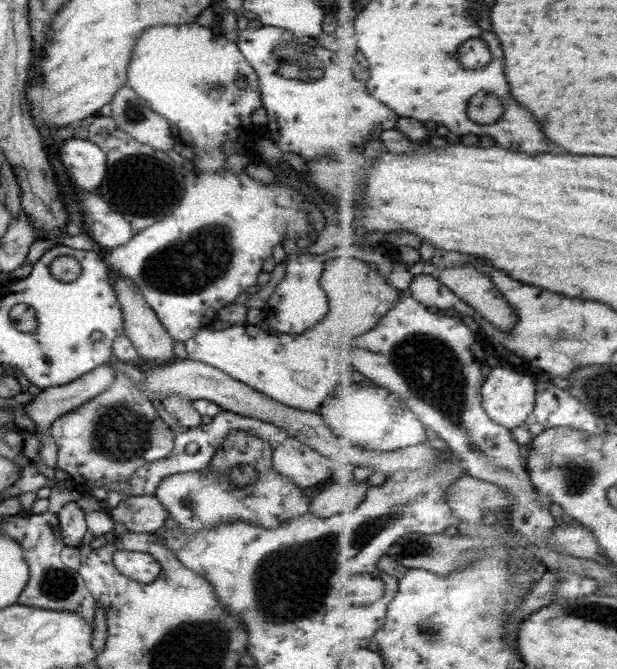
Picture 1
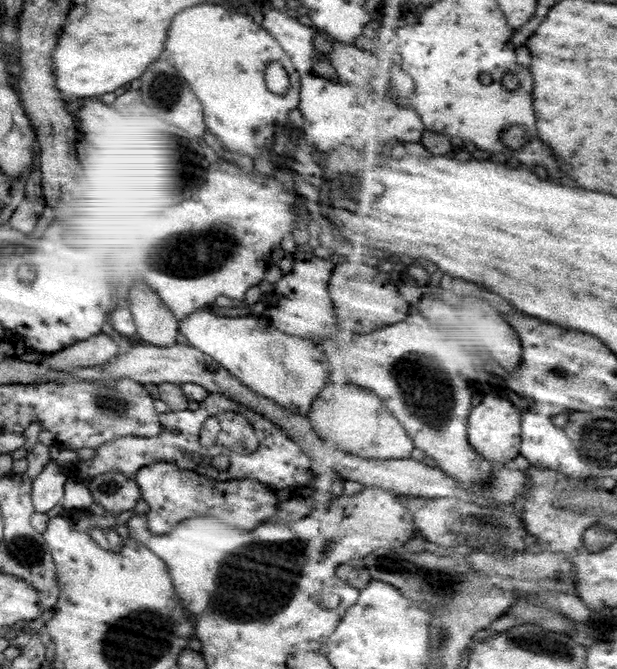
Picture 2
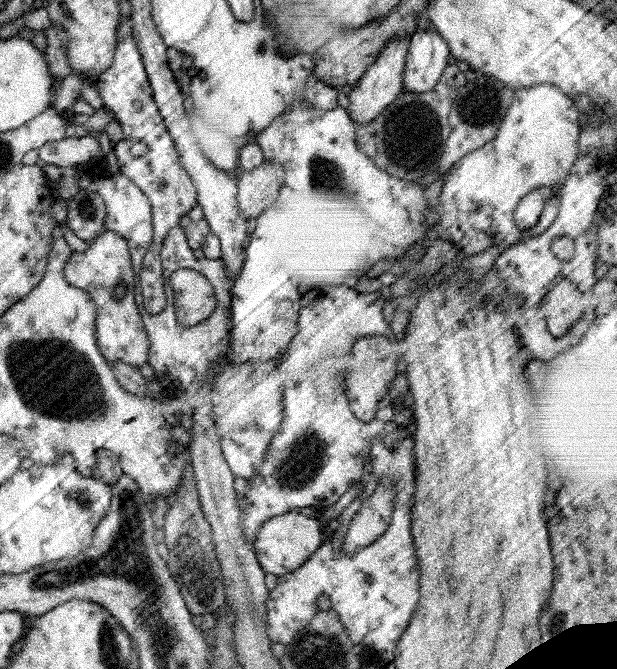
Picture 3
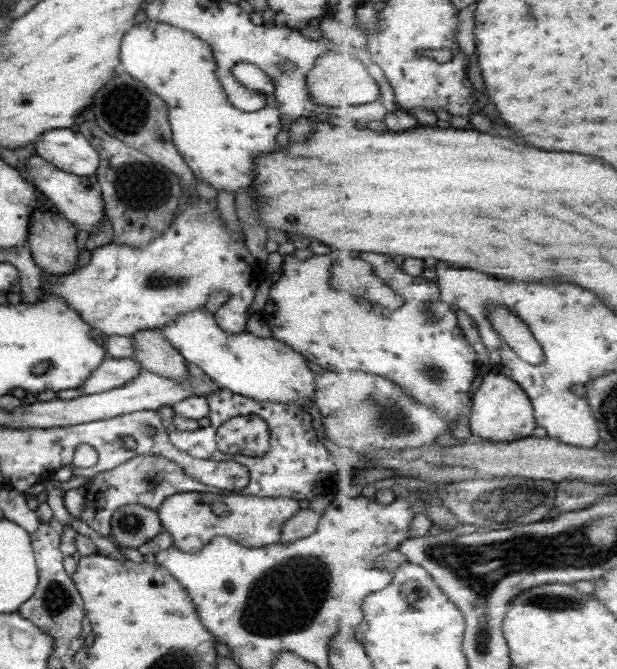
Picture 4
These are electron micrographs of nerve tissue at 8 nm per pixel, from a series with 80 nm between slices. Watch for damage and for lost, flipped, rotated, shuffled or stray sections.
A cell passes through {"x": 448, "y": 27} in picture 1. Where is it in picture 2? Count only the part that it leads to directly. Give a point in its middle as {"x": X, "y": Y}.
{"x": 446, "y": 49}

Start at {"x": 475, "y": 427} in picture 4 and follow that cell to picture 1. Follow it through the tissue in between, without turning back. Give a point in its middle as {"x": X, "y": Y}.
{"x": 510, "y": 397}

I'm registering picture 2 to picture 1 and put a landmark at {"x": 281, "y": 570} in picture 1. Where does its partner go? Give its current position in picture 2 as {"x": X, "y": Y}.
{"x": 248, "y": 564}

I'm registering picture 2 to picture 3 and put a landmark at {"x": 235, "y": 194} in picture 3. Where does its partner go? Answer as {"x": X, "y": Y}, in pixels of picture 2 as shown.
{"x": 150, "y": 349}

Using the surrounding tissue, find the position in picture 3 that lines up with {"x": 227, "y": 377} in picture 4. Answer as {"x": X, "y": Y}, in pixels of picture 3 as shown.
{"x": 247, "y": 266}

